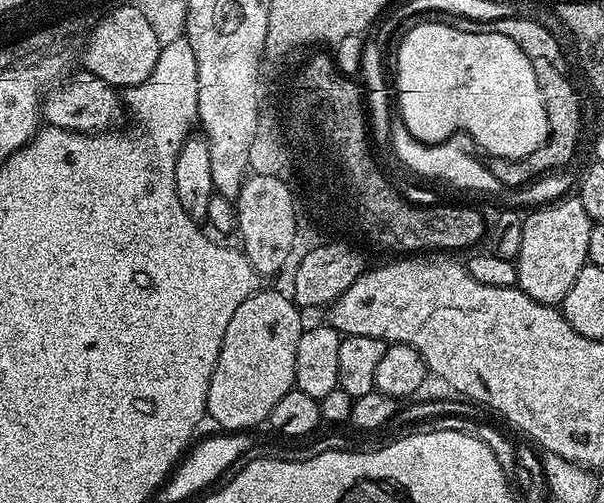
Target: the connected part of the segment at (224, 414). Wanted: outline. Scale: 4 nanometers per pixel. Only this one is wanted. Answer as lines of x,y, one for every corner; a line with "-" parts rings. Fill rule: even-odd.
258,289
235,308
235,316
231,316
231,324
227,324
227,332
223,332
223,344
211,376
205,405
208,417
213,417
222,426
222,431
249,432
252,426
260,422
261,425
268,423
271,408
275,408
275,404
279,404
279,400
294,389
295,348
299,348
299,336
303,329
300,313
302,311
292,297
277,290

